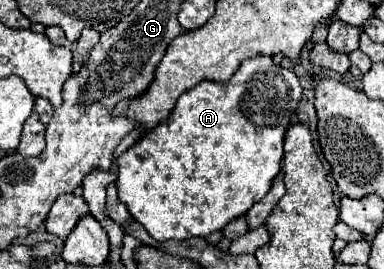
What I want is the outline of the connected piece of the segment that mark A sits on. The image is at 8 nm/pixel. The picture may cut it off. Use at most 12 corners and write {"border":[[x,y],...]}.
{"border":[[271,57],[201,81],[117,159],[159,243],[269,193],[303,89]]}

